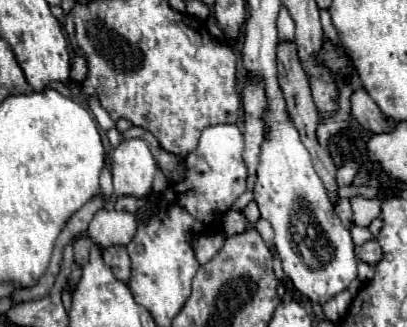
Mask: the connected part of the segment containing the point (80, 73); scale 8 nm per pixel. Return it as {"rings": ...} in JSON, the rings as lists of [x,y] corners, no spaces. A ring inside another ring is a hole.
{"rings":[[[73,57],[73,63],[71,63],[71,83],[81,85],[85,75],[87,75],[87,61],[83,57]]]}

